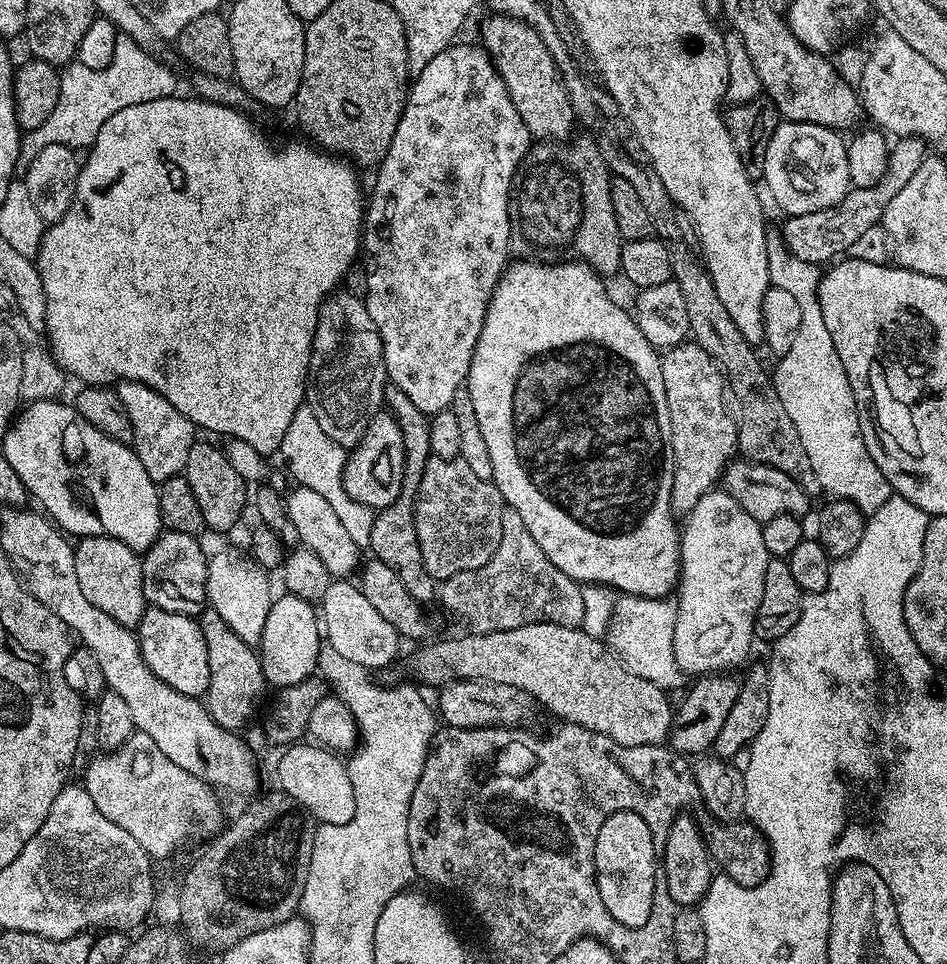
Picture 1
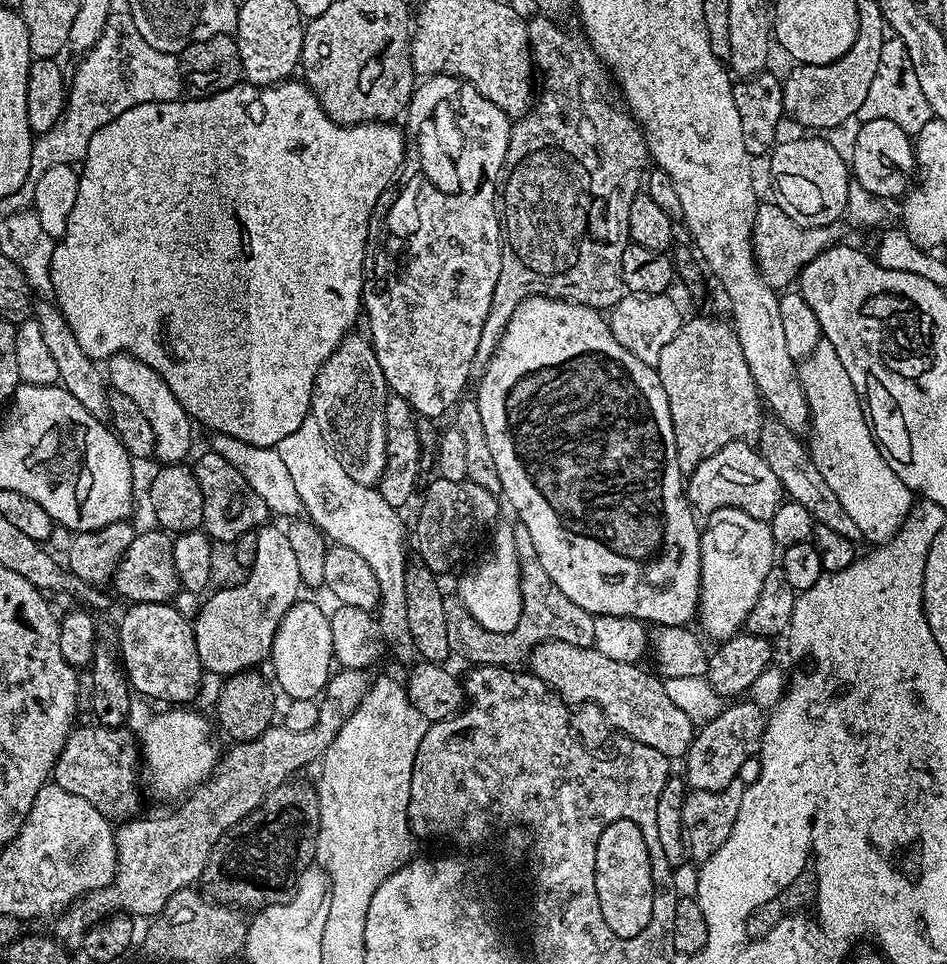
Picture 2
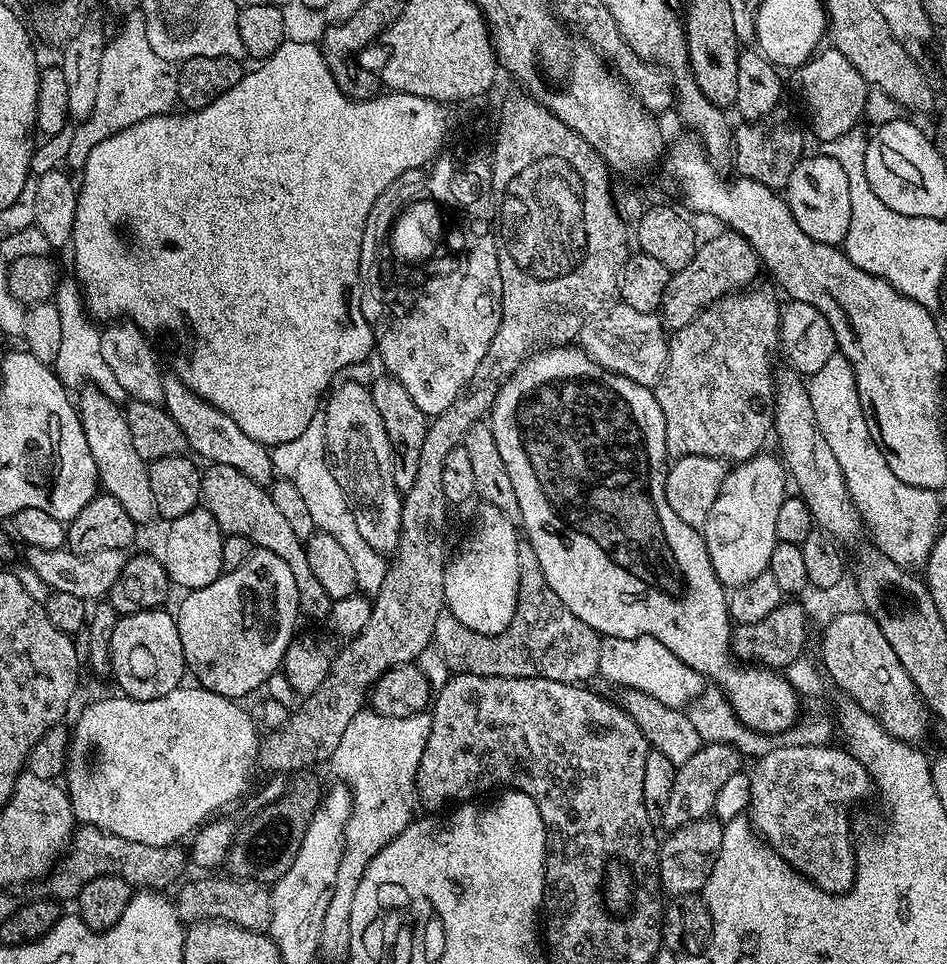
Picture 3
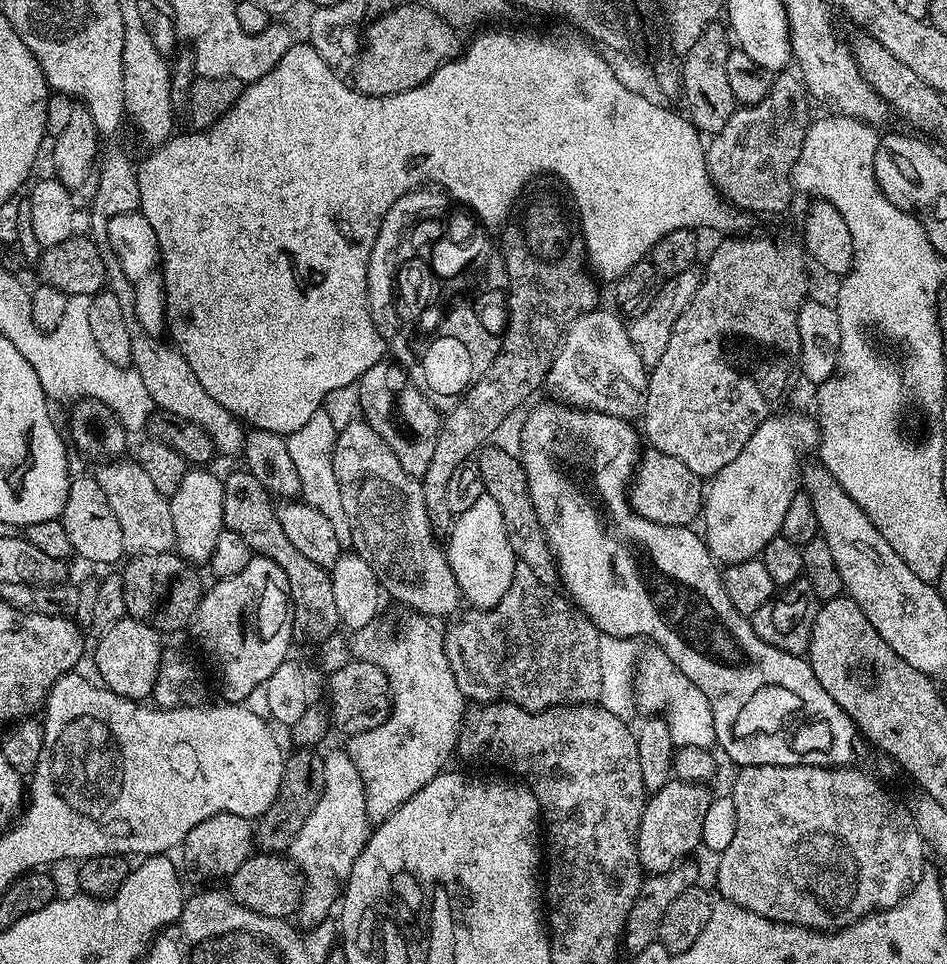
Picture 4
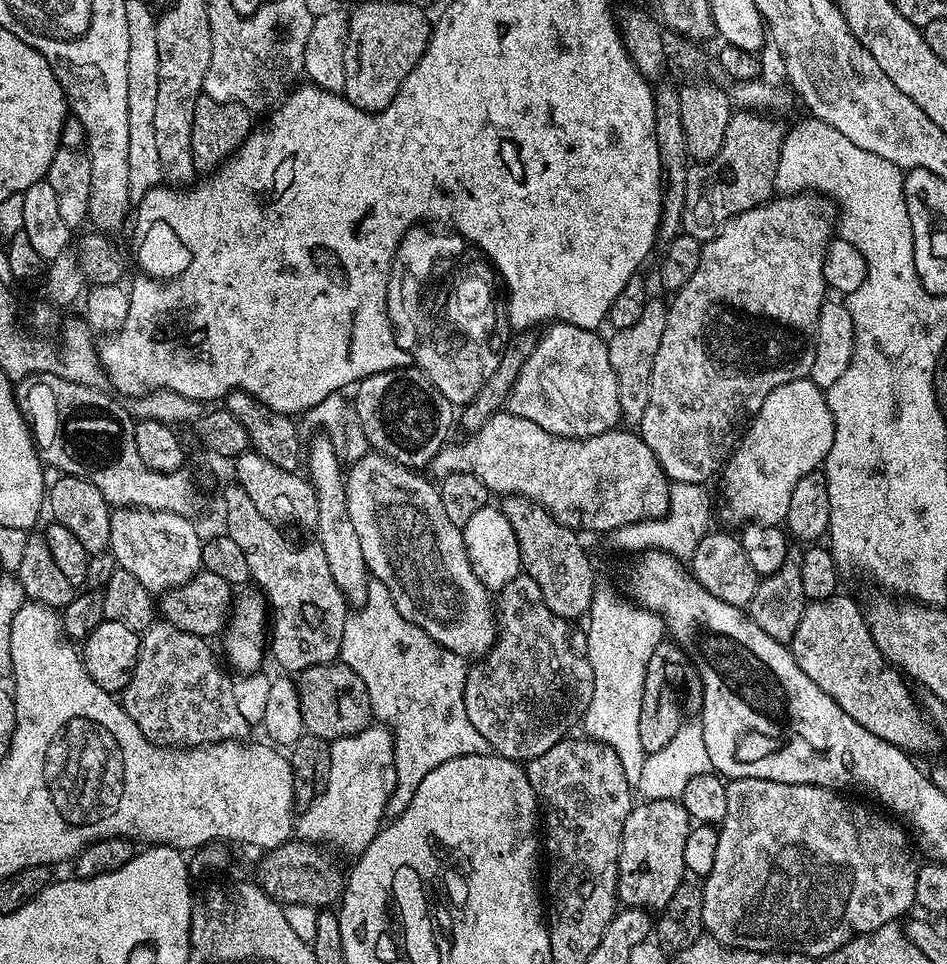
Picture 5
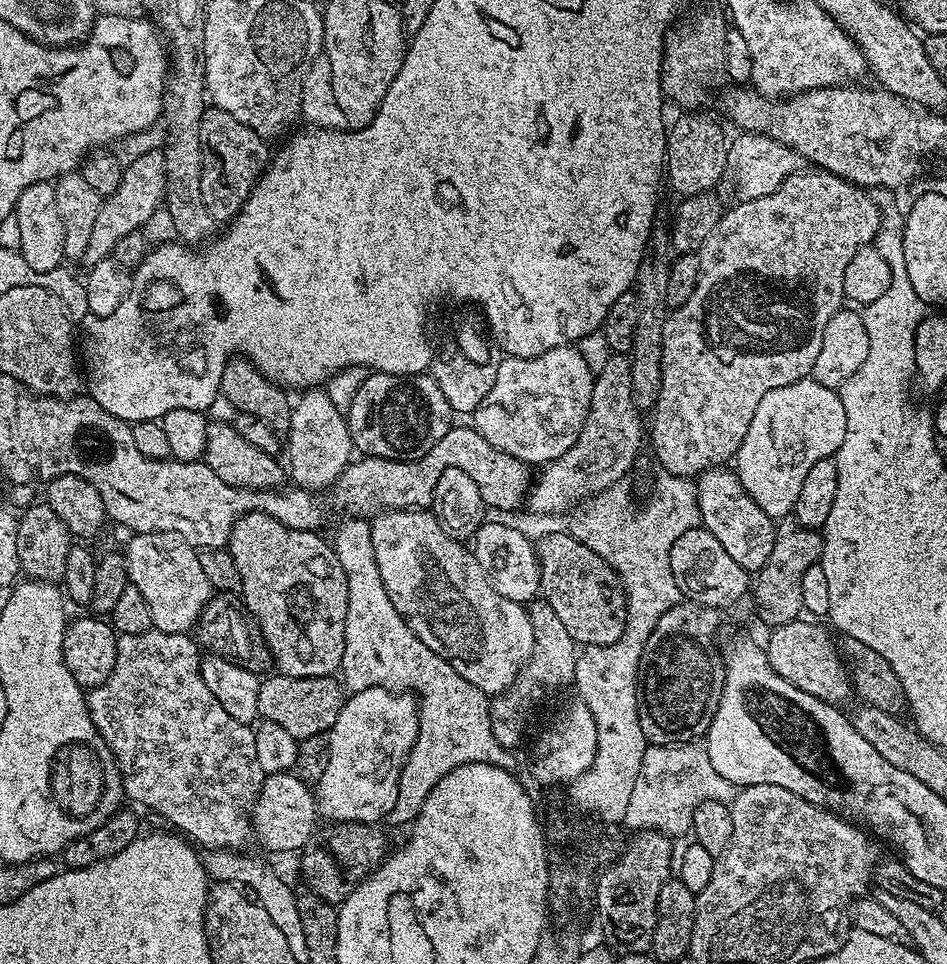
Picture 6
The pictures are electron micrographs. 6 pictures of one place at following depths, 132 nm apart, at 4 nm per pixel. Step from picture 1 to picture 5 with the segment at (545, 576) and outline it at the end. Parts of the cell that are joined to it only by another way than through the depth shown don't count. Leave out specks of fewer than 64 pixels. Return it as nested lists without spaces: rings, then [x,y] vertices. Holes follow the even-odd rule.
[[[521,574],[510,578],[506,586],[499,589],[494,600],[494,607],[498,613],[498,631],[494,646],[486,656],[481,656],[469,667],[466,674],[466,686],[464,687],[464,701],[466,702],[466,718],[470,718],[470,723],[474,725],[474,730],[486,738],[489,749],[497,756],[504,756],[507,760],[517,762],[527,762],[546,754],[550,746],[554,746],[558,741],[565,739],[569,735],[568,728],[572,728],[583,721],[586,710],[590,706],[590,698],[594,698],[594,670],[590,670],[590,658],[588,657],[588,638],[583,631],[576,629],[577,625],[571,620],[564,620],[550,606],[546,606],[546,598],[542,598],[542,590],[538,590],[538,582],[530,578],[527,574]]]

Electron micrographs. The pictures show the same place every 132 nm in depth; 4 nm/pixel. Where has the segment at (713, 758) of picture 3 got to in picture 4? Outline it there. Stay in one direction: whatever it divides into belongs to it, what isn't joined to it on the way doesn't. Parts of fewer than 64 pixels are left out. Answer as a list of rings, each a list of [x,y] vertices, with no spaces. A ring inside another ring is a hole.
[[[670,782],[647,797],[636,839],[636,853],[645,873],[668,872],[701,847],[702,822],[714,797],[706,789],[703,783]]]

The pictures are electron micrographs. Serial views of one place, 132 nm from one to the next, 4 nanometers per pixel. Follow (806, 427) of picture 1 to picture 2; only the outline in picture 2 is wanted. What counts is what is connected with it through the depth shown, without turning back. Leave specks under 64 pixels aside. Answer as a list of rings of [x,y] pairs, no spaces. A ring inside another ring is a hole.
[[[825,343],[799,361],[798,367],[802,390],[812,415],[810,451],[814,466],[818,466],[818,474],[826,478],[838,502],[842,502],[854,526],[858,526],[861,537],[865,541],[873,540],[871,543],[879,546],[892,536],[888,508],[900,506],[902,502],[914,502],[914,494],[906,482],[890,470],[886,458],[882,458],[876,439],[872,437],[872,425],[860,403],[860,395],[856,393],[854,382],[850,382],[850,374],[846,374],[846,366],[842,366],[838,359],[838,350]]]

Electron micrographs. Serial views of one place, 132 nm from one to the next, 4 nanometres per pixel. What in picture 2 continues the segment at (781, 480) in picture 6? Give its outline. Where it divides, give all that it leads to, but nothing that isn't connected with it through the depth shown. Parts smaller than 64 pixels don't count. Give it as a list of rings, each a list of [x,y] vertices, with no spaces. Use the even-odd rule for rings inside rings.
[[[720,508],[707,517],[708,525],[703,525],[700,534],[700,607],[698,609],[699,631],[709,641],[723,642],[737,635],[743,629],[750,609],[758,602],[758,593],[762,591],[762,582],[766,582],[766,574],[777,563],[778,549],[770,534],[767,520],[750,518],[737,508]]]

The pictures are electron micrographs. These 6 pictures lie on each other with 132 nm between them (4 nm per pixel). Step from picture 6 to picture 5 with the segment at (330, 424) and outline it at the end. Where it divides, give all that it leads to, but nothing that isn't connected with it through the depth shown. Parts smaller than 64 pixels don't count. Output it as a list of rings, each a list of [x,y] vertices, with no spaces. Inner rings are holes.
[[[324,434],[316,437],[306,450],[306,474],[315,488],[318,500],[318,522],[314,529],[316,542],[322,546],[322,552],[326,554],[326,562],[329,563],[330,574],[347,603],[354,608],[360,607],[366,602],[366,594],[369,592],[368,582],[370,573],[366,566],[359,544],[358,533],[355,532],[354,522],[350,519],[349,506],[346,502],[344,468],[340,466],[340,460],[336,452],[337,445],[331,437]]]

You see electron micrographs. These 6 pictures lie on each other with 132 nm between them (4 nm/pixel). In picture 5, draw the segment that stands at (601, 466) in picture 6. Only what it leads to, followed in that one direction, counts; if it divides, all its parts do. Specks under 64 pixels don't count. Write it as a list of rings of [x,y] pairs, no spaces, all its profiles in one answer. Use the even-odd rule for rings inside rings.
[[[649,299],[646,310],[642,310],[638,317],[638,322],[634,322],[634,326],[615,329],[611,333],[612,340],[610,336],[607,341],[610,366],[614,366],[614,374],[618,378],[618,402],[625,425],[639,426],[642,414],[646,414],[646,402],[650,402],[650,382],[654,374],[654,354],[658,354],[658,346],[662,343],[667,317],[665,301]]]

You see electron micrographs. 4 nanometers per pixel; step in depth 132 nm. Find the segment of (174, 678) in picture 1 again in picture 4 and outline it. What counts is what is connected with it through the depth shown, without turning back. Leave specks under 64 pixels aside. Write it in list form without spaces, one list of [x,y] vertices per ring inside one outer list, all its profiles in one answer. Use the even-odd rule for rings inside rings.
[[[125,618],[122,622],[110,626],[110,630],[106,630],[106,634],[102,634],[95,641],[99,683],[114,694],[125,696],[127,700],[147,701],[156,691],[160,660],[166,651],[165,645],[160,645],[160,640],[161,633],[131,618]]]

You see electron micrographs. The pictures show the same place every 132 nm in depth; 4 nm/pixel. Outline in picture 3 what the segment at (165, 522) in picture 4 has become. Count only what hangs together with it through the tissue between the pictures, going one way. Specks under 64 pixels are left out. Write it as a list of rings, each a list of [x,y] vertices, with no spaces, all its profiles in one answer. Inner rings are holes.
[[[91,386],[81,387],[78,395],[80,395],[78,411],[82,430],[86,434],[90,452],[94,454],[96,475],[103,491],[109,496],[118,498],[118,502],[122,502],[126,514],[130,514],[136,525],[155,521],[156,506],[154,493],[150,490],[148,464],[142,458],[138,458],[138,450],[134,450],[134,442],[130,439],[130,426],[126,426],[124,408]]]

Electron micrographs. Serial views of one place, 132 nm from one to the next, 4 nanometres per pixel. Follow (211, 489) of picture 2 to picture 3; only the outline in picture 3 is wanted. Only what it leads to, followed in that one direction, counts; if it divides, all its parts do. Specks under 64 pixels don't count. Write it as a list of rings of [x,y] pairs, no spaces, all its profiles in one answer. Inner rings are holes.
[[[209,463],[200,478],[200,494],[203,507],[214,516],[225,536],[250,538],[250,542],[257,549],[278,554],[290,566],[297,582],[300,612],[305,617],[308,615],[312,620],[324,621],[331,617],[333,600],[310,570],[310,561],[307,560],[304,549],[305,541],[300,540],[298,534],[294,534],[294,529],[288,525],[278,506],[274,506],[274,498],[265,485],[252,481],[234,466]]]

